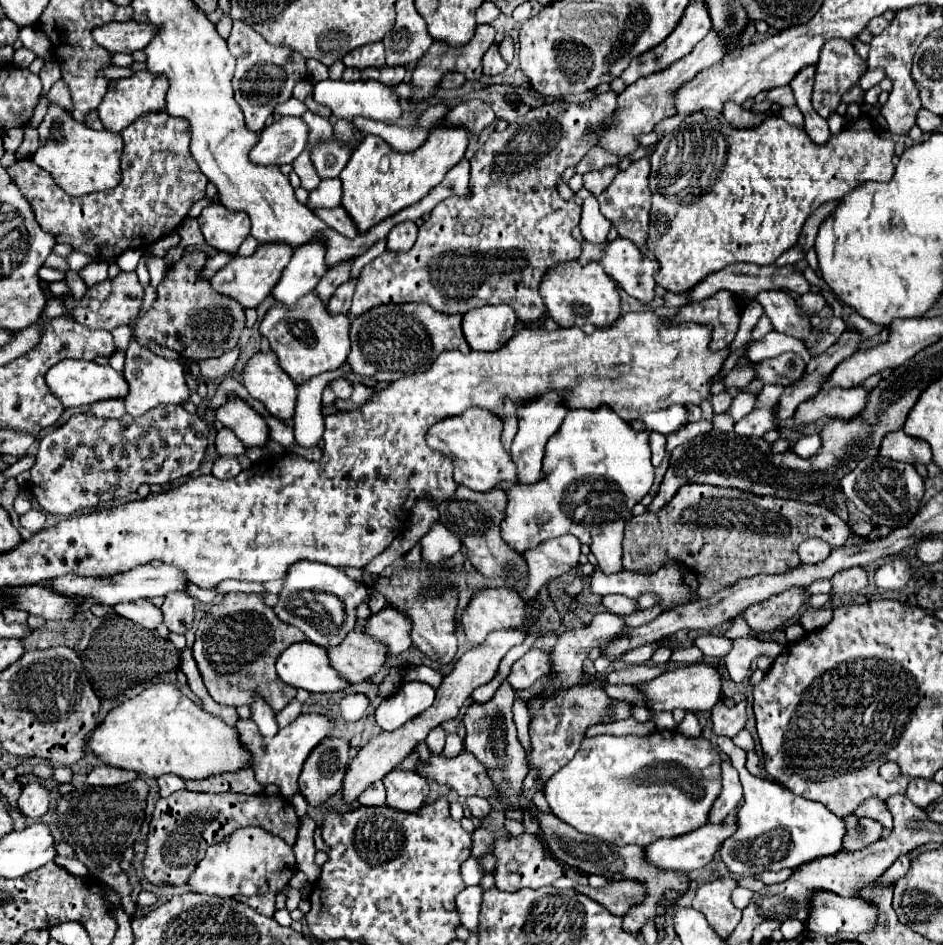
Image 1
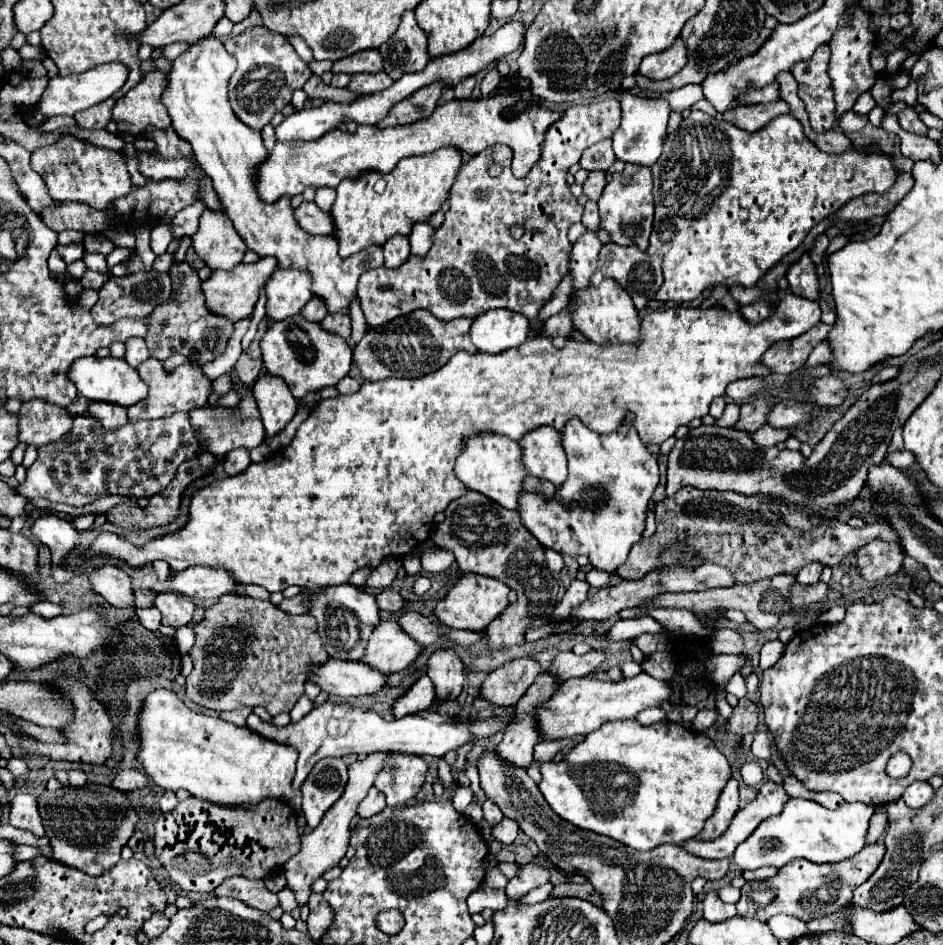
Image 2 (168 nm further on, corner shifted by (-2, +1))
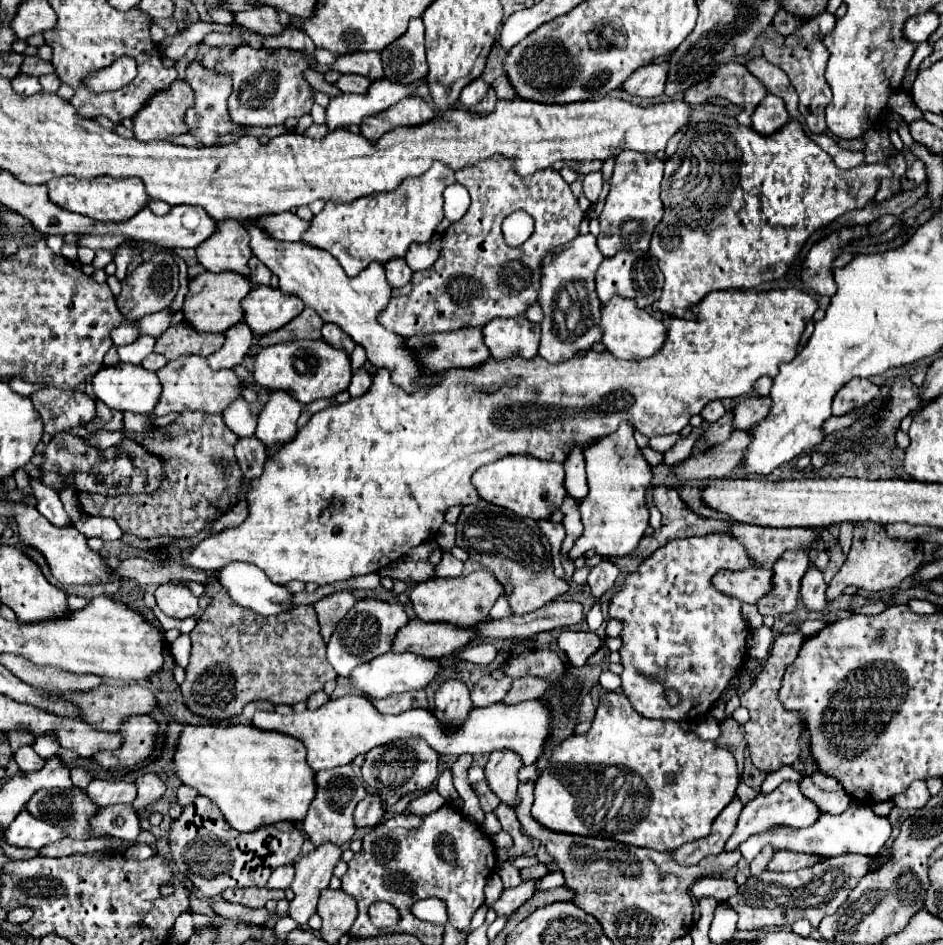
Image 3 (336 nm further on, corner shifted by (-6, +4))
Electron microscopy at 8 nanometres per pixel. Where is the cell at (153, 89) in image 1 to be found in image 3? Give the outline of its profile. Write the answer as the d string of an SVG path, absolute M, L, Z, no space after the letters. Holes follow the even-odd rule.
M176 79L172 87L156 91L132 117L134 137L138 141L158 141L170 135L186 133L184 113L188 107L192 107L192 103L192 89L186 81Z

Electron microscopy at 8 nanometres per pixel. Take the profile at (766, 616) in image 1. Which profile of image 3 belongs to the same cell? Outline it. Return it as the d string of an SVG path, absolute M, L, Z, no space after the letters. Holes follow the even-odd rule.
M856 523L848 559L844 561L844 567L836 573L836 577L830 581L830 585L826 589L826 599L828 599L828 603L832 603L848 585L856 585L858 589L866 589L866 591L882 591L882 589L898 587L902 583L902 579L912 575L920 563L922 563L920 551L904 549L902 541L888 539L882 531L882 525Z

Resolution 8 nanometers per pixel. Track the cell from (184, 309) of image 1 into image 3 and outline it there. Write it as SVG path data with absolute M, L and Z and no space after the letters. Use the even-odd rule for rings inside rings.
M180 321L168 327L168 331L158 337L154 351L162 353L168 361L172 361L182 355L208 357L216 353L222 345L224 345L224 333L196 331L190 323Z

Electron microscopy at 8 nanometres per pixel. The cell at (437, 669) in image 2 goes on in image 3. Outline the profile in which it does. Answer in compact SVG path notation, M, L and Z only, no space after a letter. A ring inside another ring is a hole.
M450 679L448 683L442 683L436 691L434 701L434 711L436 715L440 715L440 719L444 719L444 723L452 723L452 719L460 723L460 719L464 719L464 715L468 715L468 711L472 709L470 689L460 679Z

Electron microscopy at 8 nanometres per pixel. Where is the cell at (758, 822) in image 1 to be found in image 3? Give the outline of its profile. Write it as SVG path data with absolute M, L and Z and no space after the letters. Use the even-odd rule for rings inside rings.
M848 805L848 809L840 815L832 815L828 811L820 811L814 825L806 829L794 829L794 827L772 827L764 833L752 835L746 843L742 843L738 849L746 861L752 861L766 845L776 849L786 849L794 853L806 853L816 857L838 857L844 853L860 853L860 855L878 855L884 843L890 837L890 823L886 817L880 817L872 811L868 805Z

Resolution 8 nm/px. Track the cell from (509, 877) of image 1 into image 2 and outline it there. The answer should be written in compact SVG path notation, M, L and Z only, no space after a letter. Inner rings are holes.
M528 864L528 866L522 866L520 868L520 874L514 876L508 886L506 886L506 894L510 900L518 900L522 898L524 894L528 894L530 890L546 884L550 880L550 872L542 866L536 866L536 864Z

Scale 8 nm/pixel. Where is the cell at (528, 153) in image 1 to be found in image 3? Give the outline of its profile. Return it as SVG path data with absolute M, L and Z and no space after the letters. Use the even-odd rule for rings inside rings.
M492 155L490 159L484 159L476 165L468 165L462 171L456 171L456 181L462 183L472 203L466 211L466 215L452 223L448 231L442 235L442 249L438 261L424 269L412 273L411 292L406 296L391 297L386 309L378 315L378 321L392 333L398 335L414 335L414 333L432 333L432 331L456 331L462 327L484 327L494 317L518 317L524 315L530 305L538 301L540 291L540 279L542 279L542 261L548 253L554 249L570 243L578 235L578 225L586 217L586 213L580 209L578 199L572 195L570 185L562 179L560 171L556 169L544 169L536 175L522 177L514 169L514 163L504 163L504 159L496 159ZM514 211L526 211L534 217L534 233L528 241L524 241L520 247L510 247L504 241L504 235L500 231L500 225L506 215Z

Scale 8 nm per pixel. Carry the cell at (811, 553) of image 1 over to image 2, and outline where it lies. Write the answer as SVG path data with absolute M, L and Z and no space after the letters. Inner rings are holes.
M810 562L806 564L798 574L796 574L796 580L804 586L810 586L810 584L816 584L818 578L820 578L820 572L822 572L822 564L820 562Z

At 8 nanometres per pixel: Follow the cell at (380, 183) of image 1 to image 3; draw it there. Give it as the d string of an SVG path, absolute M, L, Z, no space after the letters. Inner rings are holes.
M434 161L424 175L404 179L394 191L376 193L352 203L328 201L312 219L308 235L304 235L302 241L332 253L346 275L354 277L372 261L386 263L392 257L404 257L410 243L424 243L432 239L436 227L444 219L442 191L454 181L454 171L444 167L440 161Z

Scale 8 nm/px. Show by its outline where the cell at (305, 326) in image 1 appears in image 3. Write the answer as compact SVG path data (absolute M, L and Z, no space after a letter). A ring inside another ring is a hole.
M294 339L262 347L254 361L254 379L258 385L268 389L284 389L302 405L334 397L348 389L352 375L350 357L344 349L336 349L324 339Z

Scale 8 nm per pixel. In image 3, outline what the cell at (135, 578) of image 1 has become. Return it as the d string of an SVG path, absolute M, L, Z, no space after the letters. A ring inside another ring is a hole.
M230 561L228 565L224 565L222 569L218 569L216 573L216 581L220 583L220 587L224 587L228 593L230 593L230 599L244 607L244 609L250 609L258 615L276 615L276 613L282 613L288 609L288 601L290 601L290 591L286 587L280 587L280 585L274 585L266 575L264 571L260 571L256 565L252 563L244 563L244 561Z

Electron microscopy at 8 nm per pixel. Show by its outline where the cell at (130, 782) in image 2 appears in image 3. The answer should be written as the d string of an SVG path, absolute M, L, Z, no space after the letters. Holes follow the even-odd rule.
M144 773L144 775L136 777L134 785L137 787L137 797L132 803L135 810L150 807L166 791L164 781L156 773Z

